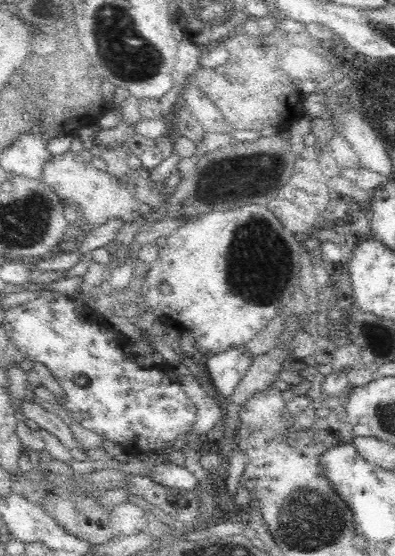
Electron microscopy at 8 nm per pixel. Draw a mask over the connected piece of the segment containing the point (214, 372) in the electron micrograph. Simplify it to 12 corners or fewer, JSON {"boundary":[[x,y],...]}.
{"boundary":[[244,346],[209,354],[203,365],[214,396],[231,398],[248,367]]}

